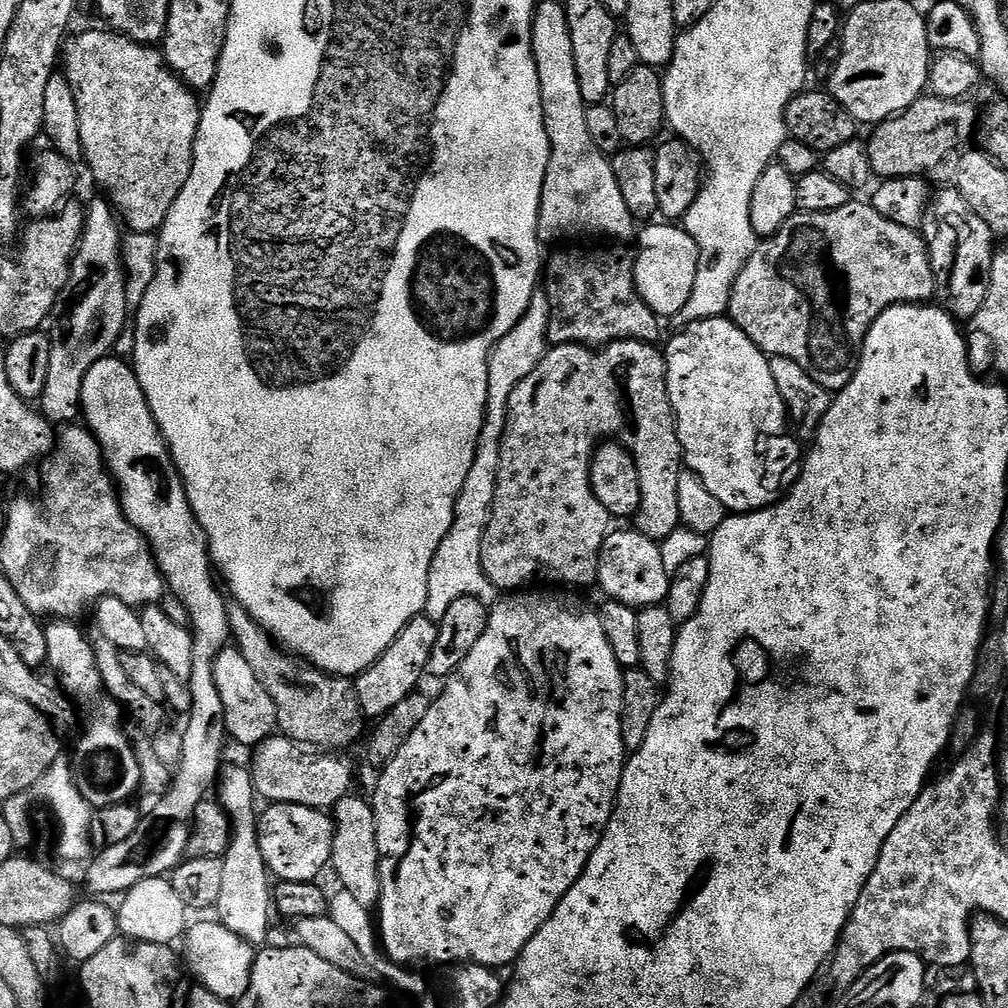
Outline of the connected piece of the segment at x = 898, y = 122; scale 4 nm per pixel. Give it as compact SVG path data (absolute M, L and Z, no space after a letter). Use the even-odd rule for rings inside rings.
M931 94L921 95L904 112L871 129L872 137L867 137L866 143L873 173L880 180L923 177L928 174L924 172L938 167L944 156L951 152L959 153L965 147L963 144L977 131L981 115L982 107L976 98L943 100Z

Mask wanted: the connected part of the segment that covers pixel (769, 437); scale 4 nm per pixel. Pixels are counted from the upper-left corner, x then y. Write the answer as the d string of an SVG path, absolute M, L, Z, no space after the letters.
M716 316L712 320L699 320L689 328L679 329L675 334L677 336L669 342L668 348L663 349L663 353L668 367L668 401L672 407L672 416L676 420L678 442L687 471L694 473L706 486L706 490L710 490L710 494L714 494L714 498L718 498L718 502L722 502L722 506L729 513L757 512L759 508L768 508L777 503L785 487L784 475L792 468L792 444L788 441L788 432L790 436L788 407L784 404L782 394L778 394L778 386L774 386L774 374L770 374L769 357L765 356L758 345L750 342L747 334L733 320L724 316Z

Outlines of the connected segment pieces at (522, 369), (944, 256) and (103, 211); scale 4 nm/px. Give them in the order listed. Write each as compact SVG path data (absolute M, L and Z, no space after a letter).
M537 290L532 296L526 314L494 347L488 359L488 410L484 414L484 425L480 431L480 443L476 446L476 461L472 464L470 474L466 474L466 482L456 499L454 522L442 538L442 546L438 546L438 554L434 554L434 562L430 562L430 578L428 579L428 607L432 614L447 612L455 600L463 596L483 597L483 592L492 592L493 585L480 565L480 551L492 503L495 500L495 486L498 478L496 463L500 457L500 440L504 437L504 428L508 424L508 399L510 394L542 362L550 345L548 342L548 322L552 317L547 291Z
M948 186L940 193L935 193L930 204L930 212L936 215L940 229L936 232L936 241L931 241L930 255L933 259L932 268L936 272L936 286L943 307L956 317L957 321L971 321L982 310L982 302L986 302L986 294L990 291L990 270L981 267L980 272L956 272L952 264L943 264L940 260L984 260L991 261L994 251L992 231L978 214L966 202L966 198L955 187Z
M104 200L87 205L84 236L76 247L70 278L60 295L54 316L56 325L50 331L50 375L46 378L46 390L42 390L38 408L53 426L72 426L81 419L82 382L86 382L90 366L121 343L120 335L130 320L122 255L122 224L113 205Z

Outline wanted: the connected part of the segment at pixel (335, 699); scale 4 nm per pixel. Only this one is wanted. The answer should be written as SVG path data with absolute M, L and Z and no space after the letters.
M233 603L228 610L232 640L240 649L242 658L250 662L258 682L266 686L276 707L276 727L279 735L317 750L348 750L360 740L366 717L355 691L344 689L345 681L333 678L306 660L301 660L280 647L271 632L262 627L240 604Z

